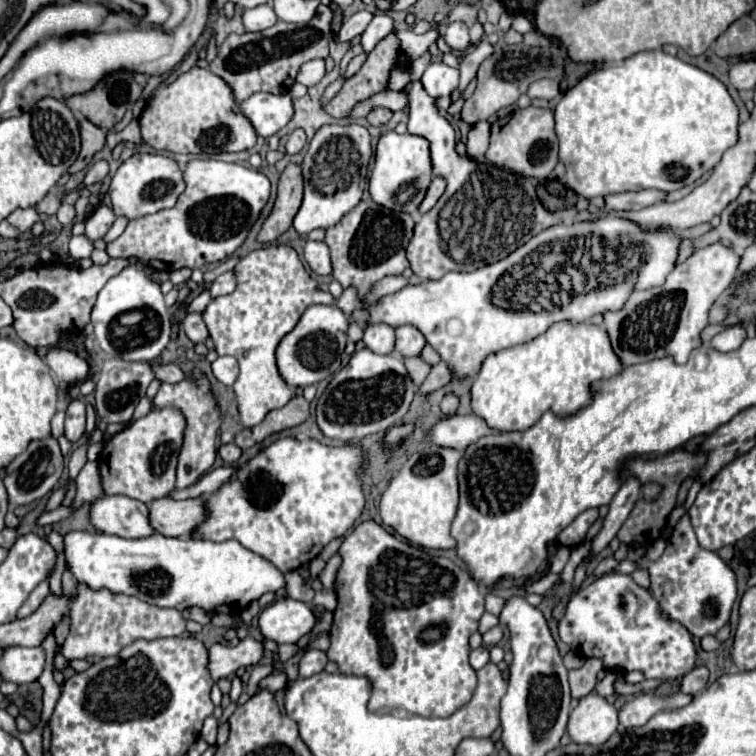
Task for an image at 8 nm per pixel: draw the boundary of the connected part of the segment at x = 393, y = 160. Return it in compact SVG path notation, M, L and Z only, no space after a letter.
M388 131L380 137L378 147L376 147L374 169L368 181L368 191L374 203L386 209L404 211L404 213L414 215L418 205L422 203L422 197L426 195L430 181L432 181L430 149L424 137L414 137L410 133L398 135L396 131Z

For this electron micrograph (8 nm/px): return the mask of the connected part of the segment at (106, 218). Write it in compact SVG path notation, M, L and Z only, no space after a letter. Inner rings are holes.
M100 205L88 219L86 219L86 237L90 241L96 241L96 239L102 239L106 235L106 231L110 229L110 225L114 223L116 215L114 211L108 207L108 205Z

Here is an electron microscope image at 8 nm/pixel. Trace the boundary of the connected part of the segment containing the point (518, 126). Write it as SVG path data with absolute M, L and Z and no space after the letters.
M526 107L492 123L490 147L484 157L488 163L496 167L512 169L524 177L546 179L552 173L554 165L558 163L558 139L554 133L552 111L538 109L538 107Z

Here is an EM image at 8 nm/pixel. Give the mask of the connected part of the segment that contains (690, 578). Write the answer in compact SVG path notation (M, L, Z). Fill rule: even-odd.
M688 513L678 519L664 555L658 561L640 559L638 565L650 571L650 589L660 605L660 611L668 613L672 621L682 623L692 637L702 639L704 635L714 635L722 625L728 623L730 609L738 595L734 571L716 553L706 551L698 545Z

